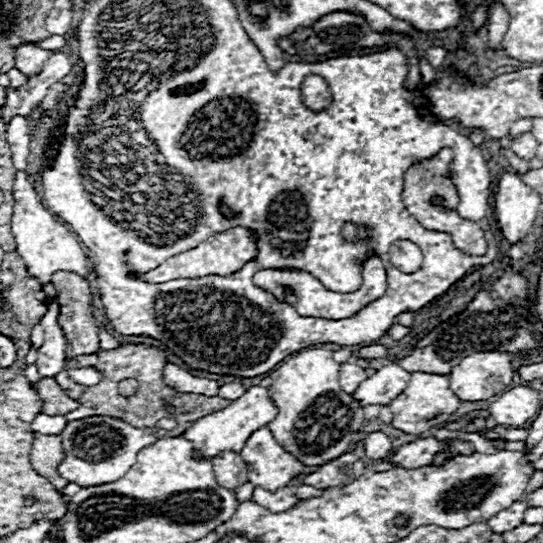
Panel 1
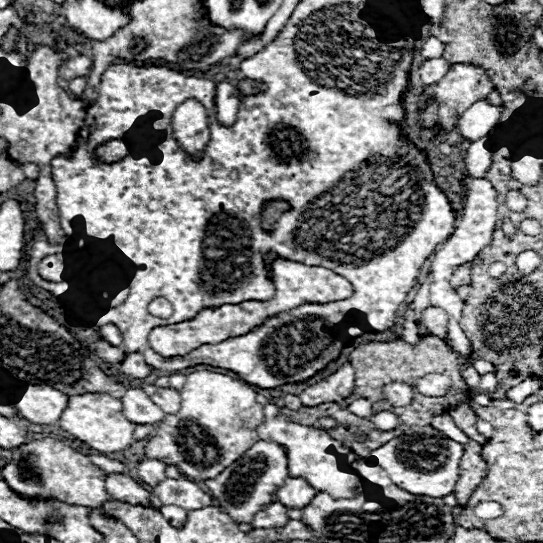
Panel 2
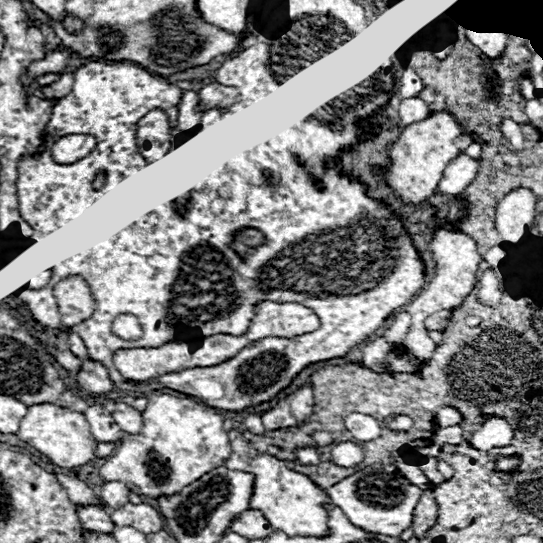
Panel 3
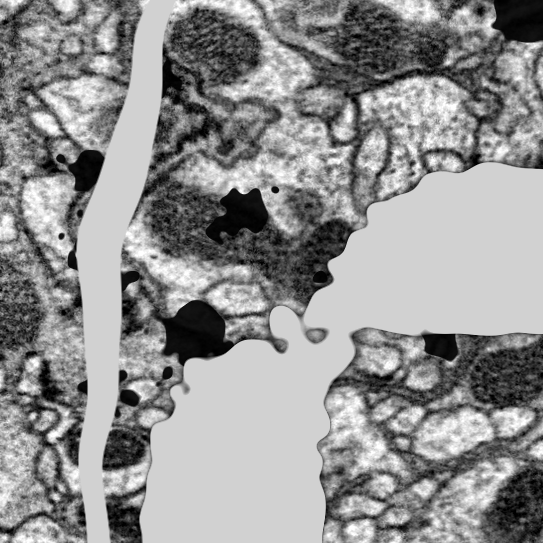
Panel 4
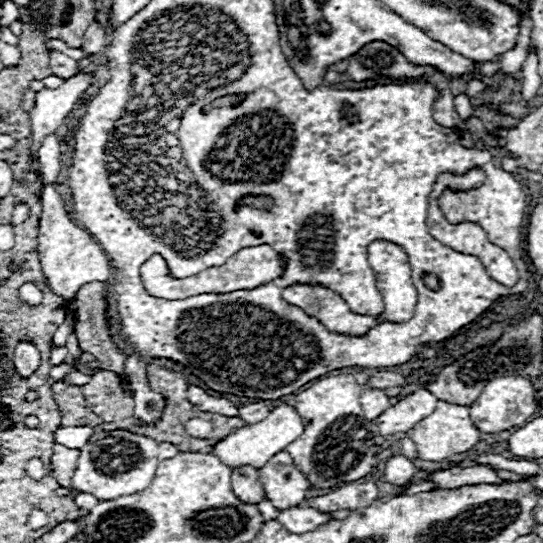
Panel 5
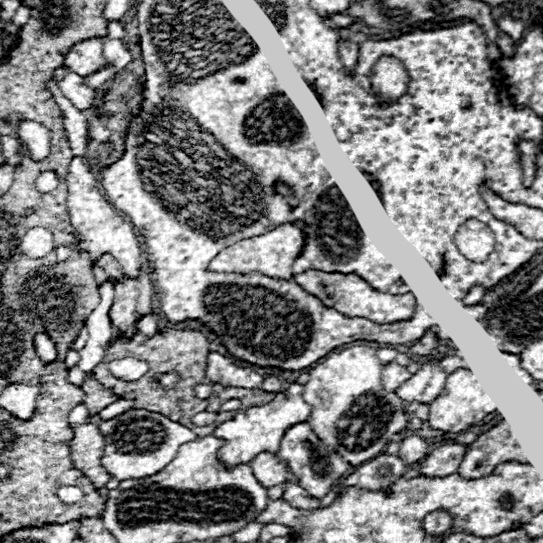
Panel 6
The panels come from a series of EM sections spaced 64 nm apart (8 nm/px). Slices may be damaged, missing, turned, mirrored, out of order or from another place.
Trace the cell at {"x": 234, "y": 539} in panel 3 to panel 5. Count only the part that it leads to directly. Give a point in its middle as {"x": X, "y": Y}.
{"x": 301, "y": 519}

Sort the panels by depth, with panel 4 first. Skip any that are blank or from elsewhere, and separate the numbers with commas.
4, 3, 2, 6, 1, 5

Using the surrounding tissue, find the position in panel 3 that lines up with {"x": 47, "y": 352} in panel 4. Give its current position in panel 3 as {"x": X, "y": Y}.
{"x": 434, "y": 403}

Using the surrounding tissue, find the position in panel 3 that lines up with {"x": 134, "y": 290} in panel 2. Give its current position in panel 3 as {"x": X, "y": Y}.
{"x": 101, "y": 306}

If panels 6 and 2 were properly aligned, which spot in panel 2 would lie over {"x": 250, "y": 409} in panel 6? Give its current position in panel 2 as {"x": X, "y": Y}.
{"x": 312, "y": 430}

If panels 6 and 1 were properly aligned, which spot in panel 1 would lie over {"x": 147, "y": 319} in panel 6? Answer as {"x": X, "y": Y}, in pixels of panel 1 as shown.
{"x": 103, "y": 326}

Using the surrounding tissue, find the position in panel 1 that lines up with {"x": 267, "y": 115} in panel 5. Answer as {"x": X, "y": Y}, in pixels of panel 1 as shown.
{"x": 233, "y": 96}

